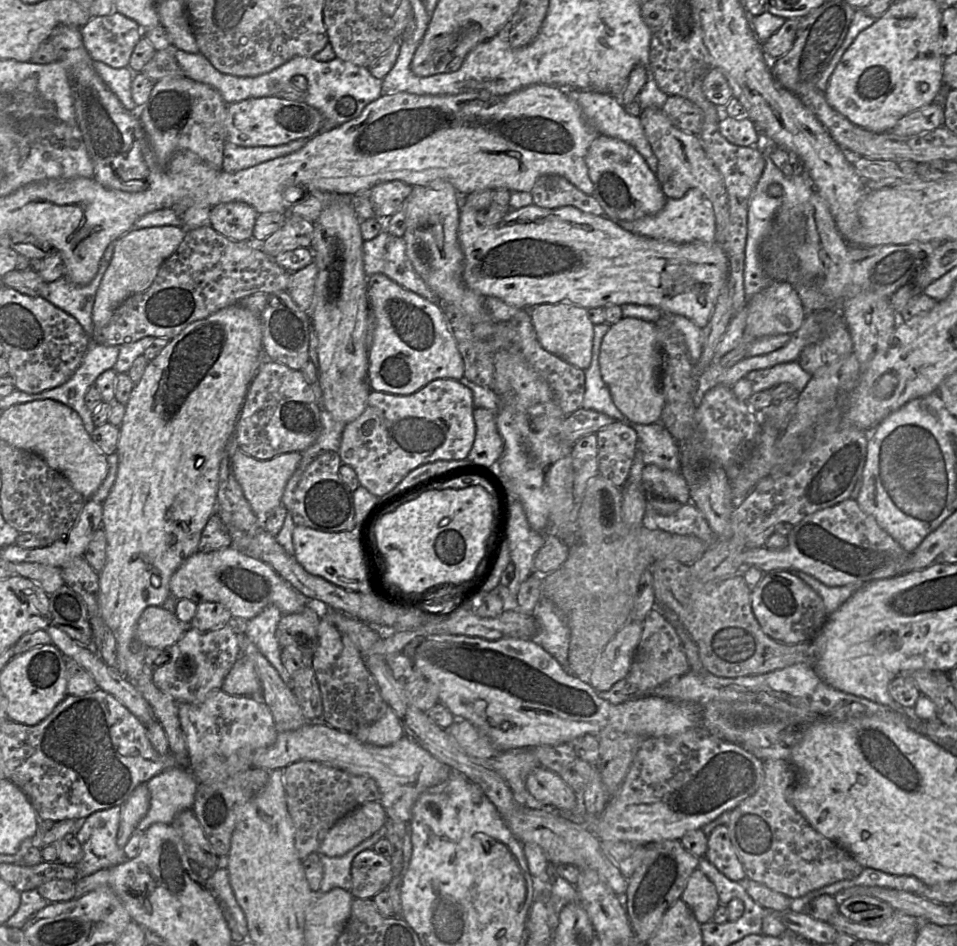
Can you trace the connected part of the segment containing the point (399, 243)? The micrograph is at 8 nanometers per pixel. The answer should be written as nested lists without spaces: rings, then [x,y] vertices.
[[[383,229],[378,236],[363,243],[364,271],[367,277],[382,274],[430,302],[437,297],[414,270],[406,255],[404,238],[398,238]]]

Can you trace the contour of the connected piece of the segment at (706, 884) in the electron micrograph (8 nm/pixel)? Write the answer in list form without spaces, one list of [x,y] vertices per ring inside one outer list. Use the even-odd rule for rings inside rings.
[[[699,868],[688,878],[680,900],[687,905],[700,925],[711,922],[720,906],[715,886]]]

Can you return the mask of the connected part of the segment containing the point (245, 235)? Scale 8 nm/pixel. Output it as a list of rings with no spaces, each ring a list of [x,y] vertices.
[[[244,202],[221,203],[211,208],[209,226],[237,242],[252,239],[257,211]]]

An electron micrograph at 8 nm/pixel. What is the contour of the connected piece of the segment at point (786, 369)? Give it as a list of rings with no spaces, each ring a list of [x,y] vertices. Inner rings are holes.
[[[797,361],[776,365],[758,381],[752,381],[753,393],[771,390],[783,383],[791,384],[802,392],[810,382],[812,375],[807,373]]]

